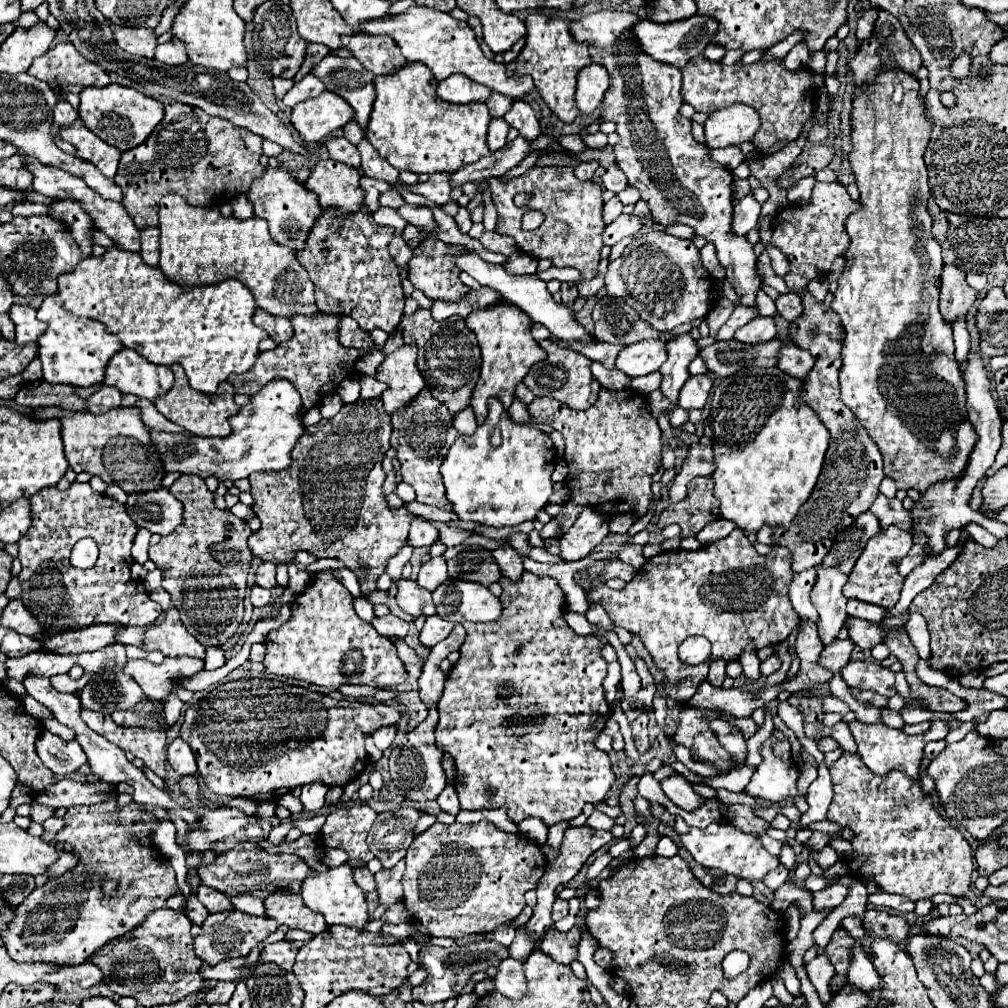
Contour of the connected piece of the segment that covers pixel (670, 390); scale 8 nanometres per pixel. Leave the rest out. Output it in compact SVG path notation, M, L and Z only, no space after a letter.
M678 335L666 343L666 351L668 351L668 359L660 367L664 375L660 389L670 399L670 403L676 405L678 393L686 383L686 379L690 377L688 365L698 355L698 345L690 335Z

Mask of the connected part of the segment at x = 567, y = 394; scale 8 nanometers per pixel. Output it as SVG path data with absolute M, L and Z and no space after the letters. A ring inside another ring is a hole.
M540 341L540 347L548 353L546 361L534 365L530 373L524 379L524 385L536 395L536 397L552 397L570 409L588 409L600 391L600 383L592 377L590 373L590 359L572 351L572 349L562 349L550 341Z

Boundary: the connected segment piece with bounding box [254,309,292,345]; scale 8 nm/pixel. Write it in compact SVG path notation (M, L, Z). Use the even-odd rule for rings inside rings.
M256 309L254 313L254 323L258 327L262 327L270 339L276 341L276 345L282 345L286 343L290 337L292 337L292 325L290 325L290 319L282 319L282 317L272 317L270 313L264 313L260 309Z

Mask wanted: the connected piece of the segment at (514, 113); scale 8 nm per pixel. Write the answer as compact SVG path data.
M514 101L512 109L504 115L506 123L514 127L526 141L534 141L540 135L540 121L536 119L536 113L532 107L524 101Z

